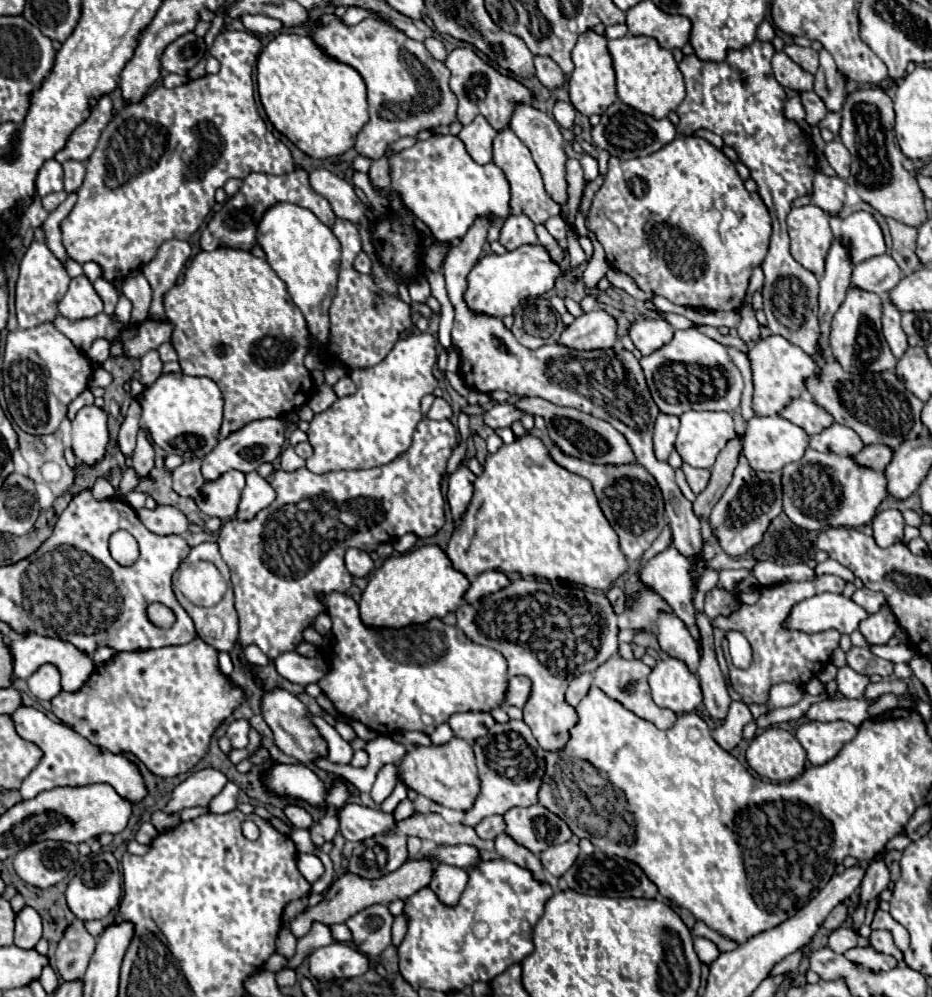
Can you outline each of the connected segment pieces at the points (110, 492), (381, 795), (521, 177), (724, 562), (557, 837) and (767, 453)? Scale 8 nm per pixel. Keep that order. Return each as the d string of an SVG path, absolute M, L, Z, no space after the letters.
M97 477L97 481L93 485L93 495L95 495L95 499L111 499L115 495L115 487L107 479Z
M387 763L379 769L377 773L377 779L373 783L373 789L371 789L371 797L377 805L381 805L393 791L397 783L397 765L395 763Z
M503 129L497 133L495 141L493 141L493 163L505 173L509 185L511 185L511 213L519 215L525 213L529 217L533 217L533 223L545 223L549 217L559 215L561 207L545 193L543 189L543 181L541 175L537 171L537 165L531 159L529 149L521 143L521 139L511 131L511 129Z
M718 550L718 553L714 558L714 562L707 562L707 565L708 567L716 570L741 568L751 570L758 562L759 561L754 558L733 559L727 556L725 553L723 553L723 551Z
M543 805L511 807L505 815L505 833L515 841L539 855L551 845L565 843L573 837L563 819L545 809Z
M779 415L753 417L747 423L745 437L743 437L743 455L747 457L749 465L755 471L781 471L787 463L799 461L807 447L809 447L809 435L801 427L789 423Z

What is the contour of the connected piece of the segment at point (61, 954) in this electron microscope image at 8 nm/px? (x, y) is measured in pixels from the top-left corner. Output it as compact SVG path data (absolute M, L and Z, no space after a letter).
M75 919L63 933L55 951L55 963L65 981L81 979L87 963L95 951L95 937L91 937L81 919Z

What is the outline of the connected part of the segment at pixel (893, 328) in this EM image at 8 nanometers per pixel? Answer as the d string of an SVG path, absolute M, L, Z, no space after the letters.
M883 301L883 335L893 355L899 359L909 345L907 345L907 335L901 329L901 313L889 301Z

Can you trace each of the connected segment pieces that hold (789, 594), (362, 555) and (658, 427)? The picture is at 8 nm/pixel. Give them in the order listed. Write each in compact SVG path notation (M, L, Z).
M821 575L815 581L785 582L781 585L761 587L761 597L755 605L741 605L739 611L735 611L731 617L717 617L713 619L713 627L721 631L739 631L745 635L745 639L753 647L753 663L749 669L737 669L731 663L731 655L727 649L727 643L721 643L733 689L743 697L747 705L751 703L767 703L771 685L777 683L793 683L797 687L803 687L809 679L817 677L819 671L829 663L831 653L839 647L839 631L823 631L815 635L807 635L801 631L791 631L783 627L785 617L789 615L791 607L807 597L813 597L819 593L833 591L841 594L845 589L845 581L837 575Z
M349 549L345 555L345 565L353 577L367 577L373 571L373 559L369 553L359 549Z
M659 415L655 421L655 431L653 431L653 449L657 459L667 461L673 445L675 445L675 437L677 437L677 429L679 429L679 419L673 415Z

